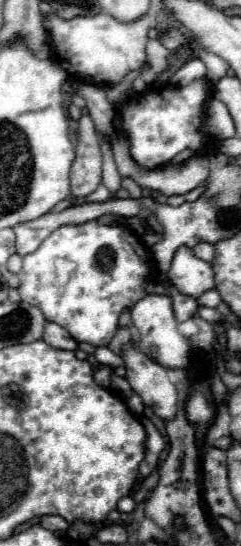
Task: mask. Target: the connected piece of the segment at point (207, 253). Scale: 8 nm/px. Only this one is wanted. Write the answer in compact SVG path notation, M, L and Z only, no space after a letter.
M200 242L200 244L194 246L194 254L200 256L200 260L204 260L204 262L212 262L212 258L214 258L214 246L208 244L208 242Z

